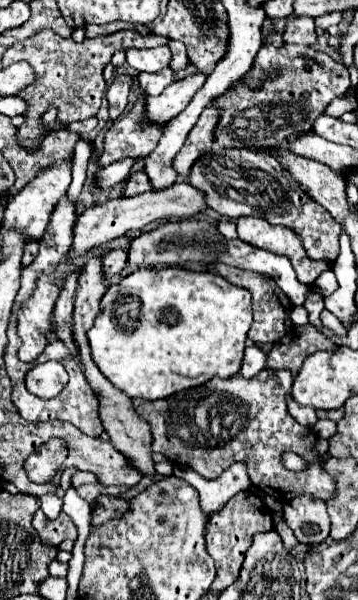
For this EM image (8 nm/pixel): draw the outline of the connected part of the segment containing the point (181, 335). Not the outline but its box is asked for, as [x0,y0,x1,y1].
[87,267,251,399]

